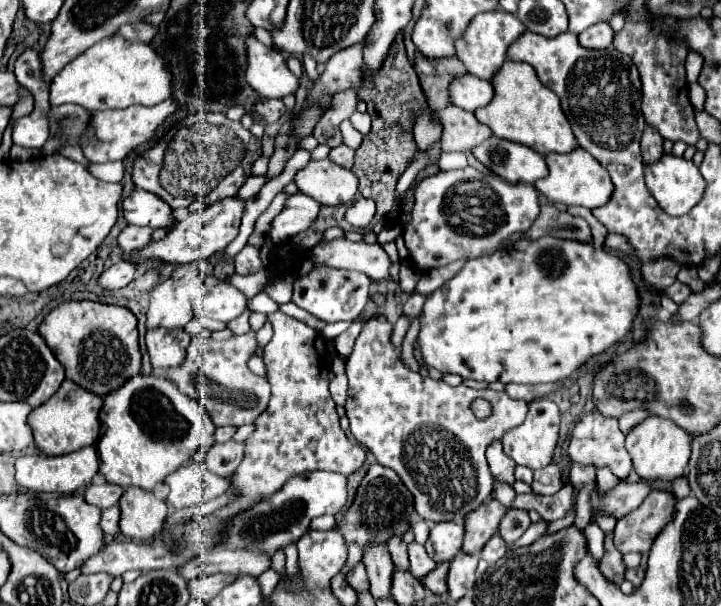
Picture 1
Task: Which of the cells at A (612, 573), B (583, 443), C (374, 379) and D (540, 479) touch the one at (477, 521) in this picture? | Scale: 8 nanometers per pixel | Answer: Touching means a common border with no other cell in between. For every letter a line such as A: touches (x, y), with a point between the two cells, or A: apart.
A: apart
B: apart
C: touches (475, 510)
D: apart

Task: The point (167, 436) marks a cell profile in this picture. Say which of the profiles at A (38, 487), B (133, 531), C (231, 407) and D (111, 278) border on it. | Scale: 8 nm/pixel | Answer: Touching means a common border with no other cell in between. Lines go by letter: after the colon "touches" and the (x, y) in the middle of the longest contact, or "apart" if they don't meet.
A: touches (98, 456)
B: touches (138, 487)
C: touches (192, 398)
D: apart

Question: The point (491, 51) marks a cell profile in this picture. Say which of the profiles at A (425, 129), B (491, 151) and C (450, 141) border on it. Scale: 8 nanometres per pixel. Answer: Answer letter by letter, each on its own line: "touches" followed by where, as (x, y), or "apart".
A: apart
B: apart
C: apart

